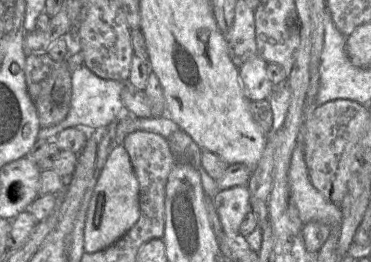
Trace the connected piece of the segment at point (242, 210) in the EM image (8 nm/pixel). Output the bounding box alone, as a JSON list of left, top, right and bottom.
[213,185,251,235]

